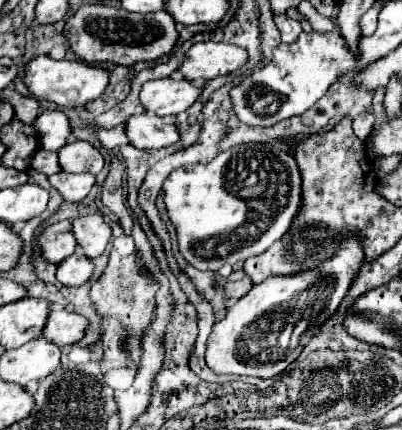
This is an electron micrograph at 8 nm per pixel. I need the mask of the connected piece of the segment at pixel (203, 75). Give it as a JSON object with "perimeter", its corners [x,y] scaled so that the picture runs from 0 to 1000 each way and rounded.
{"perimeter":[[[500,98],[475,107],[445,167],[455,167],[465,186],[505,191],[585,167],[604,158],[614,140],[619,126],[600,107],[560,102],[560,98]]]}

